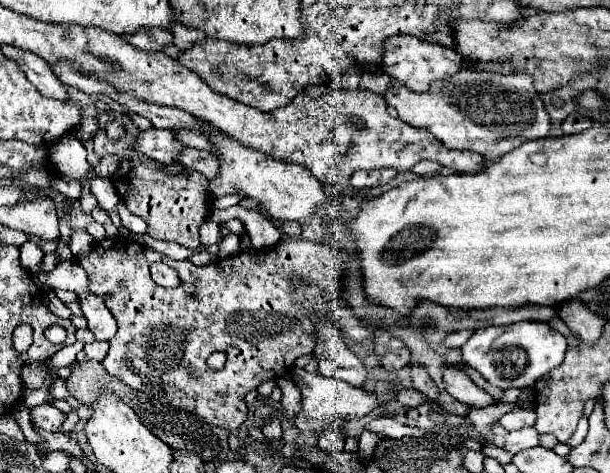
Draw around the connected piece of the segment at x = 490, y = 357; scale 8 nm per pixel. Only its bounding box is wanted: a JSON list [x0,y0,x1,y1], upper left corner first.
[461,322,567,388]

